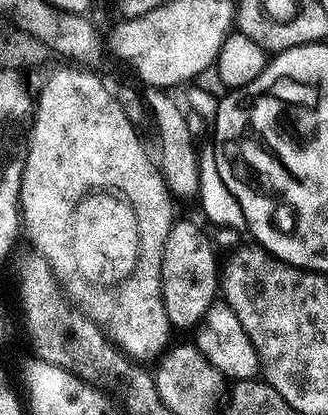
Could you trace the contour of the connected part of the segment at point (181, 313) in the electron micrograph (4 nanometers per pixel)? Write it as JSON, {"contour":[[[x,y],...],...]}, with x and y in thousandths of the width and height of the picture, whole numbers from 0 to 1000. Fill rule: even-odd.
{"contour":[[[552,530],[530,533],[527,545],[509,559],[509,578],[497,588],[497,636],[491,639],[491,711],[497,713],[497,733],[503,735],[503,749],[509,752],[509,771],[518,788],[537,790],[540,786],[552,795],[585,798],[613,776],[613,764],[625,759],[625,752],[637,735],[652,728],[668,708],[668,622],[662,631],[662,612],[649,605],[649,583],[598,545],[588,535],[552,535]]]}

